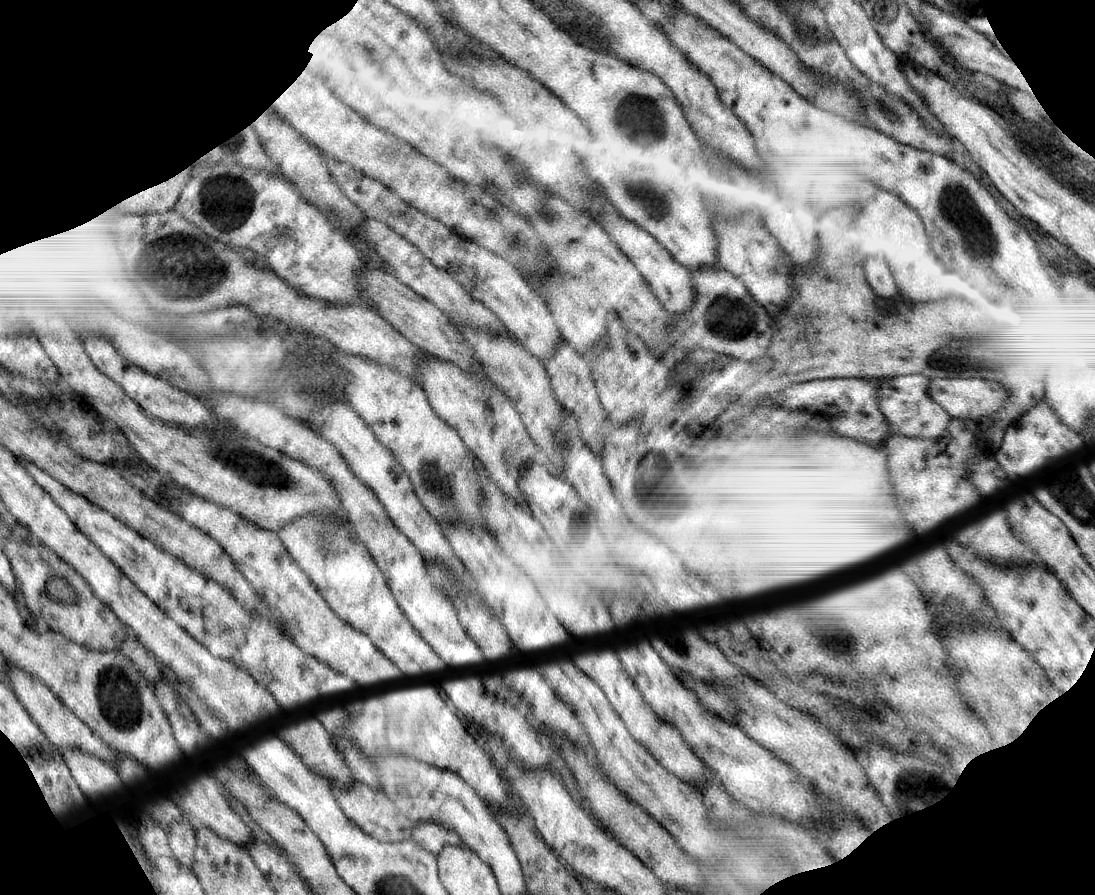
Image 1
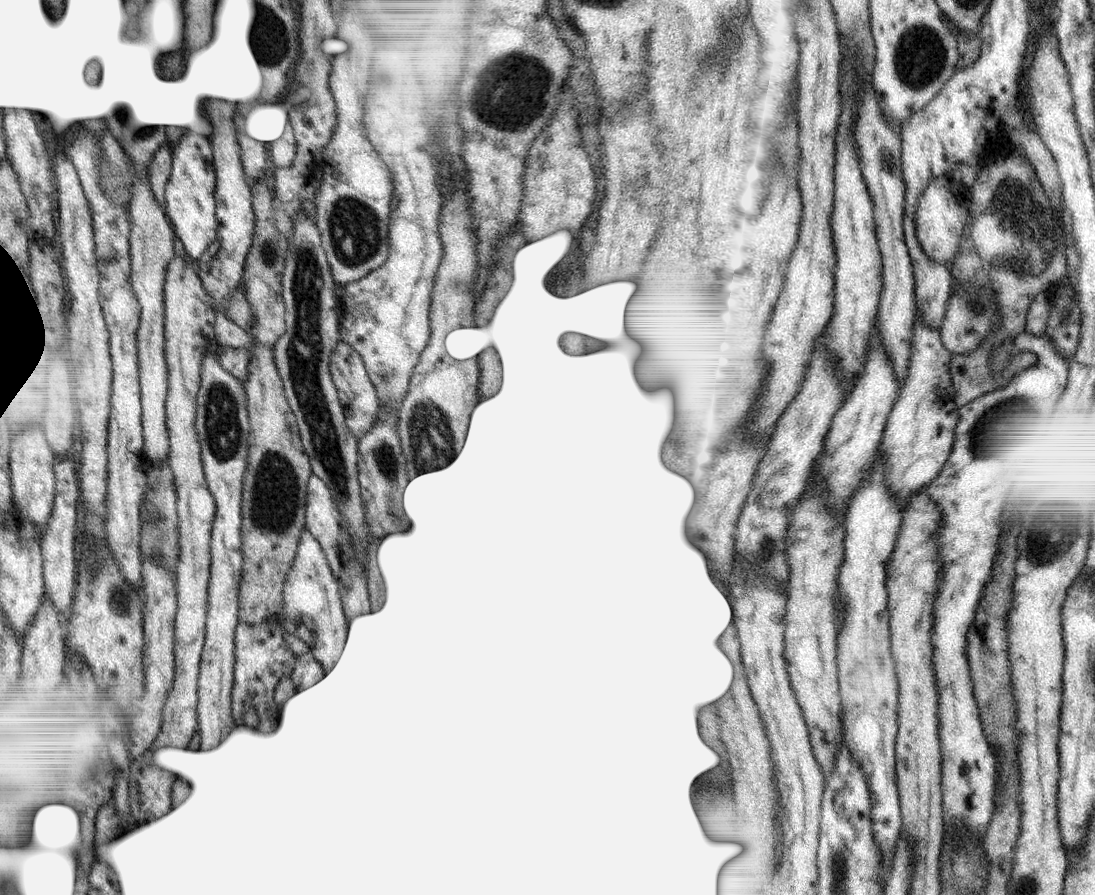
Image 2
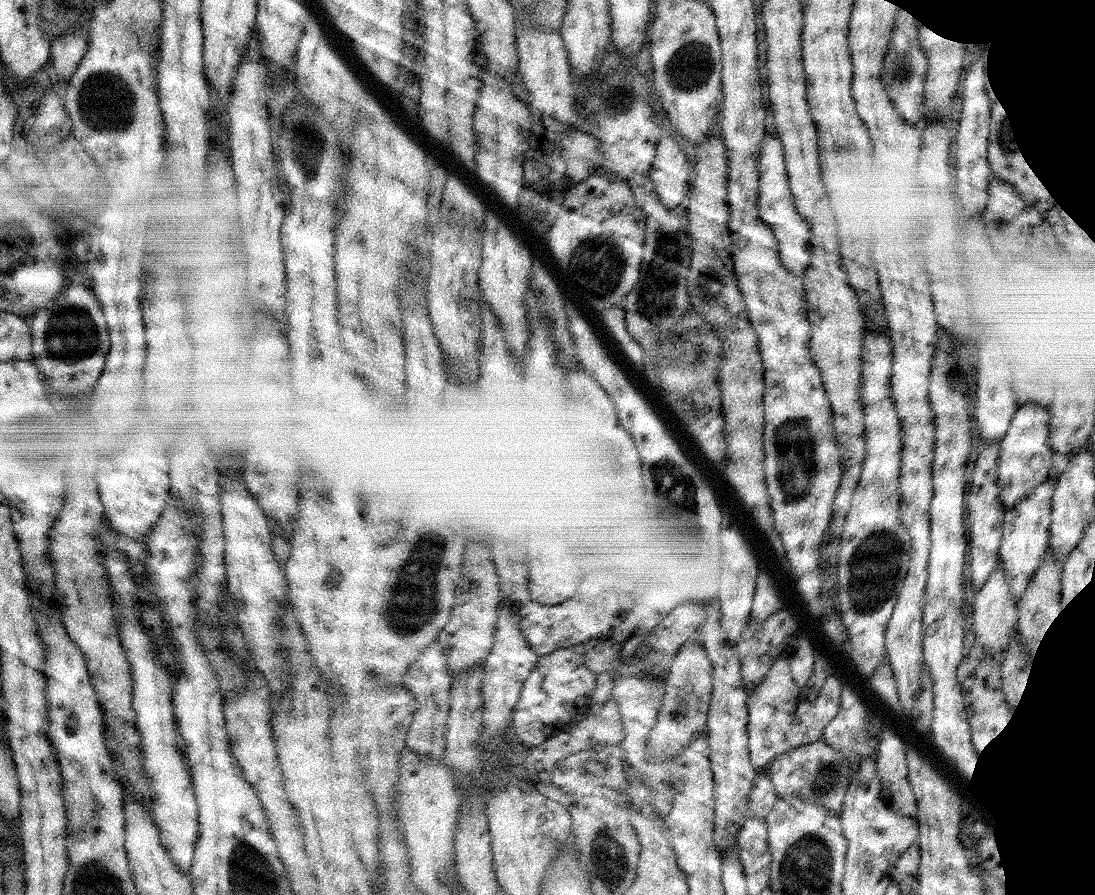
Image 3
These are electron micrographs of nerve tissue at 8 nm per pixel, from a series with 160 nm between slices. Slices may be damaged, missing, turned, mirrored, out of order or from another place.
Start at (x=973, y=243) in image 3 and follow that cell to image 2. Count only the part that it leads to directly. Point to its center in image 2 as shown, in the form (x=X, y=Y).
(x=42, y=271)

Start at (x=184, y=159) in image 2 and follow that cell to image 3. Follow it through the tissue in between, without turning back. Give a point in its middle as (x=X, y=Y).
(x=778, y=211)

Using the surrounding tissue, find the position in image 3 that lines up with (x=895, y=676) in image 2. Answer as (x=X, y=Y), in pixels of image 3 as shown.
(x=149, y=701)

